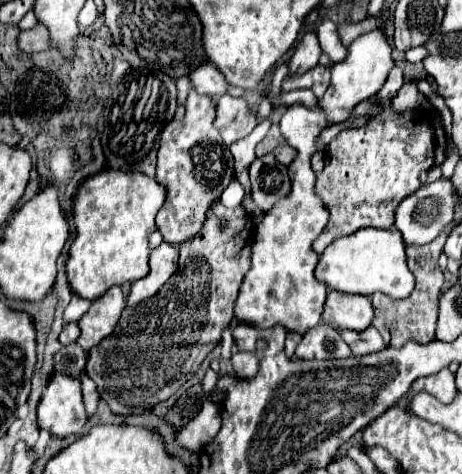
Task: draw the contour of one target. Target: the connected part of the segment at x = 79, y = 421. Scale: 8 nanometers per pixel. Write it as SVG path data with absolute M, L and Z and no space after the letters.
M54 373L38 403L38 427L56 437L80 435L86 425L80 379Z

